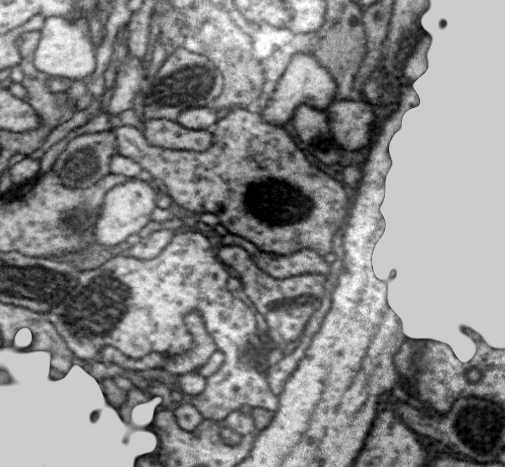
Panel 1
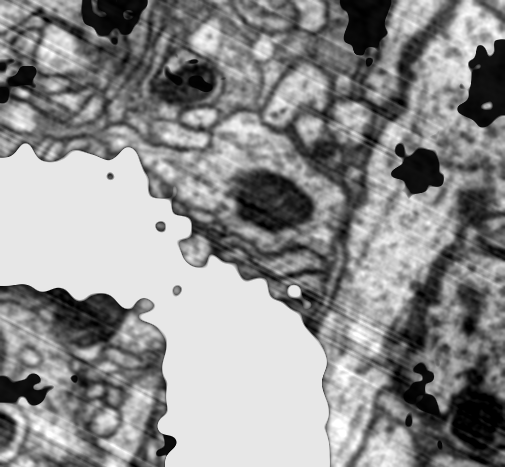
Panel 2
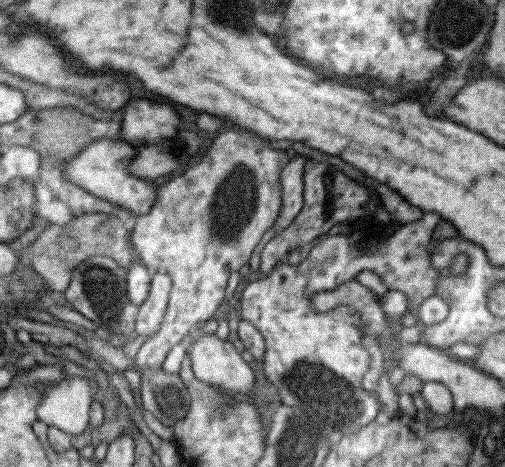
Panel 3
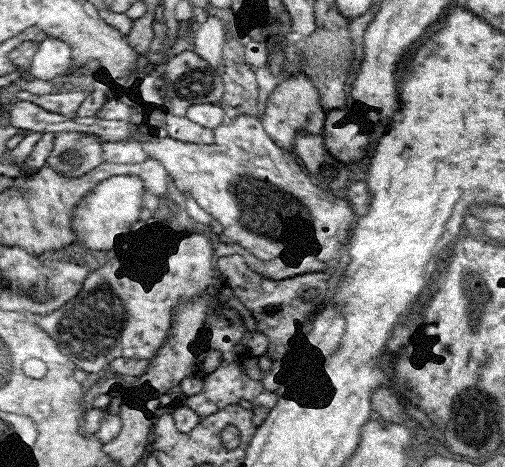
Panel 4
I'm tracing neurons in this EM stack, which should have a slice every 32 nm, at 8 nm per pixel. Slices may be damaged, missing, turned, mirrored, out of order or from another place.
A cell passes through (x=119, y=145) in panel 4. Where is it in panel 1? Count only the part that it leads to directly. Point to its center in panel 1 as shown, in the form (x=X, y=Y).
(x=120, y=165)

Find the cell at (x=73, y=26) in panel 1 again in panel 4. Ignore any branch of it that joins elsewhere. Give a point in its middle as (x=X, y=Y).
(x=51, y=63)

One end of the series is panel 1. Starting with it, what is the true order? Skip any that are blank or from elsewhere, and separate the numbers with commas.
1, 3, 2, 4

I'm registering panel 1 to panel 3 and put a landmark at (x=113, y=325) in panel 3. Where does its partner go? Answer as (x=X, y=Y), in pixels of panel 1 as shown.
(x=154, y=96)

